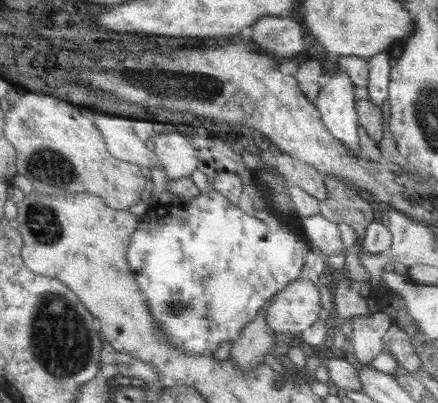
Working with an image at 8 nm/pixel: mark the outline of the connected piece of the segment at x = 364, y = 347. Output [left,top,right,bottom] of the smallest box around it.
[348,314,392,364]

